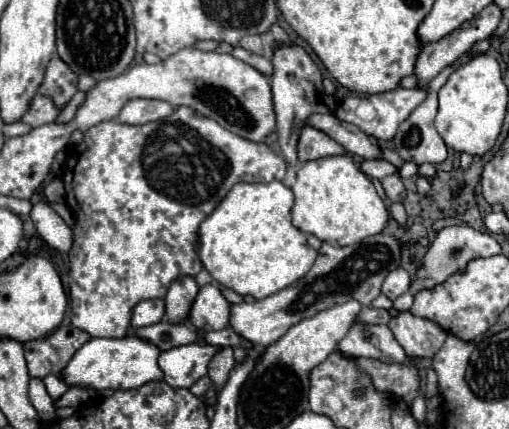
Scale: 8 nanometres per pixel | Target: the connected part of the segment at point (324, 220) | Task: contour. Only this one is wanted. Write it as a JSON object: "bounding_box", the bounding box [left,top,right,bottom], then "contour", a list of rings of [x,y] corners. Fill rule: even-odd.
{"bounding_box":[291,155,389,245],"contour":[[[333,155],[315,161],[307,161],[297,171],[293,185],[295,205],[291,209],[293,225],[311,233],[317,239],[331,245],[361,243],[369,235],[377,235],[387,227],[389,211],[385,201],[377,195],[369,177],[359,171],[359,165],[351,155]]]}

